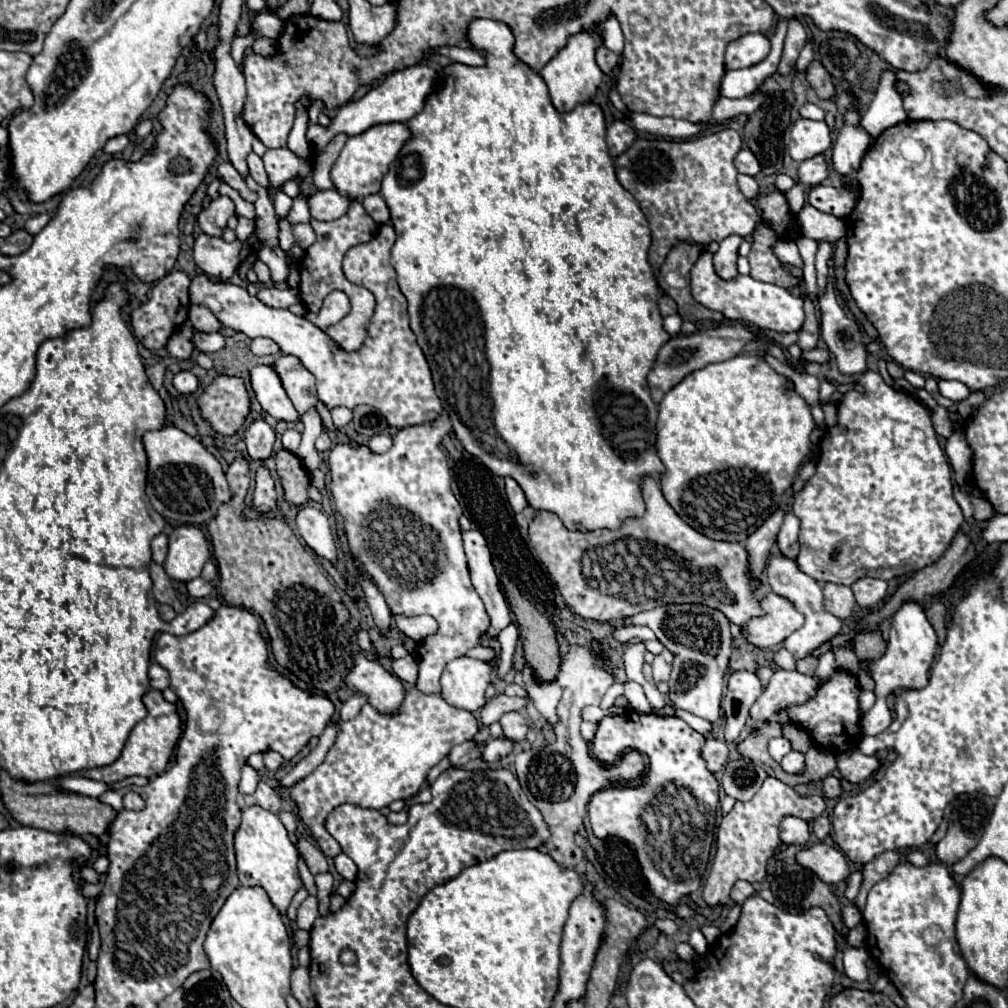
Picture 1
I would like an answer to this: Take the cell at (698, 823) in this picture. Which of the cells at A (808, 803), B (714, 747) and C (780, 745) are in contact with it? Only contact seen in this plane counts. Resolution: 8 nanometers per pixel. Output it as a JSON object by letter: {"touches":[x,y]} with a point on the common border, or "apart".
{"A":{"touches":[715,829]},"B":{"touches":[704,760]},"C":"apart"}

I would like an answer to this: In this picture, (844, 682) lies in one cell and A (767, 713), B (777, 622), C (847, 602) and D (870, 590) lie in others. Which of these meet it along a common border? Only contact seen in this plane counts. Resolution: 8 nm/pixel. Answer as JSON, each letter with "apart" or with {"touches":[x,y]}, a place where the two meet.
{"A":{"touches":[798,703]},"B":"apart","C":"apart","D":"apart"}

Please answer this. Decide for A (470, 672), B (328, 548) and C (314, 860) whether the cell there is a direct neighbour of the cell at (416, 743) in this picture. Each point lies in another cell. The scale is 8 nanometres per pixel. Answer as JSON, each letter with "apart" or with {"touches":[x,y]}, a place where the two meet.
{"A":{"touches":[455,706]},"B":"apart","C":{"touches":[318,847]}}

